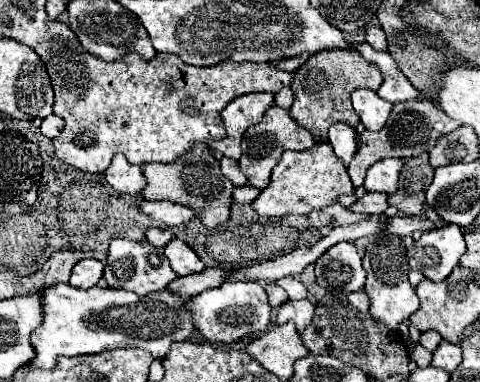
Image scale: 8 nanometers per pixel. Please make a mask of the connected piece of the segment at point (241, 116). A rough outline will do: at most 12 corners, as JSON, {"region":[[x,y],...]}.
{"region":[[271,92],[235,98],[221,112],[227,138],[209,142],[231,160],[241,156],[245,130],[261,122]]}

